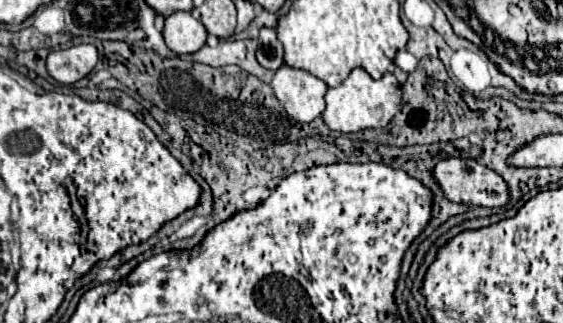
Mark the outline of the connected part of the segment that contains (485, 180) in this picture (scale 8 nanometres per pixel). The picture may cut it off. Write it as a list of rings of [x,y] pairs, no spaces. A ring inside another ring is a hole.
[[[447,158],[435,164],[433,178],[441,186],[447,200],[455,204],[467,204],[467,206],[487,206],[487,208],[499,208],[505,206],[509,200],[507,184],[499,174],[489,170],[487,166],[481,166],[473,158]]]

